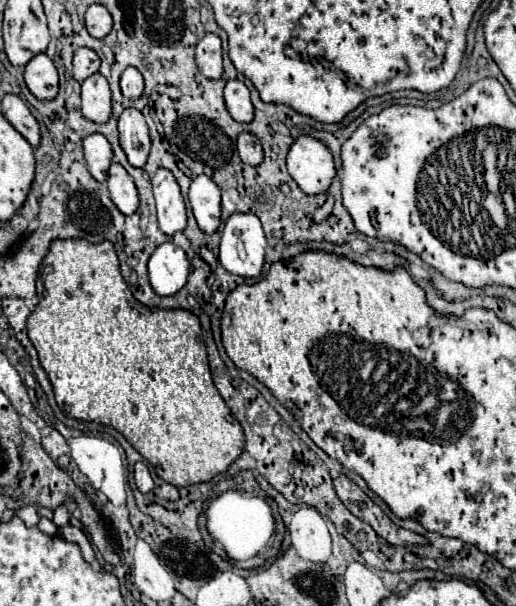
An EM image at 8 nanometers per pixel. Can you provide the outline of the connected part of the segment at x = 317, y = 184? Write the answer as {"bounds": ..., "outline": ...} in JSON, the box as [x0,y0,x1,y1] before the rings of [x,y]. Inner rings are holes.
{"bounds":[286,135,336,195],"outline":[[[300,135],[292,143],[286,163],[292,179],[308,195],[324,193],[336,175],[330,149],[310,135]]]}

